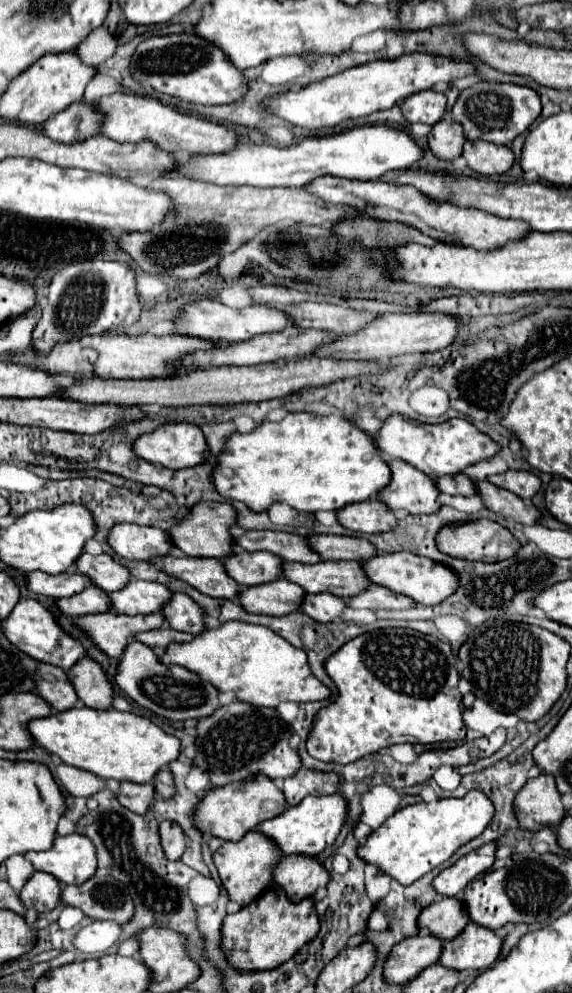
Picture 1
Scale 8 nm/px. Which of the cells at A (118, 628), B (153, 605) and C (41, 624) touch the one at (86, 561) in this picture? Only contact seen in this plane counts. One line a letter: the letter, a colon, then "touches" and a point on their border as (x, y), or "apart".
A: apart
B: touches (121, 587)
C: apart

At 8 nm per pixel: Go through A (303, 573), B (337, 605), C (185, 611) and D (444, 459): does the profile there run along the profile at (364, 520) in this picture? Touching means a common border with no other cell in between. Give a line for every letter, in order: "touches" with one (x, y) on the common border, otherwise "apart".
A: apart
B: apart
C: apart
D: apart

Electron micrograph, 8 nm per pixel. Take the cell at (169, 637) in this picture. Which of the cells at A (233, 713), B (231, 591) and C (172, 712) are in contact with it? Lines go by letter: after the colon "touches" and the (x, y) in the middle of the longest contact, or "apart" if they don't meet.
A: apart
B: apart
C: touches (147, 646)

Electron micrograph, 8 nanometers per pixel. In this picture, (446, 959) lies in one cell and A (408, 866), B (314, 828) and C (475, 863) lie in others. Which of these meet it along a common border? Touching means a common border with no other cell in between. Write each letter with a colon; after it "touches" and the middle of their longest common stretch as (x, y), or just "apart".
A: apart
B: apart
C: apart

